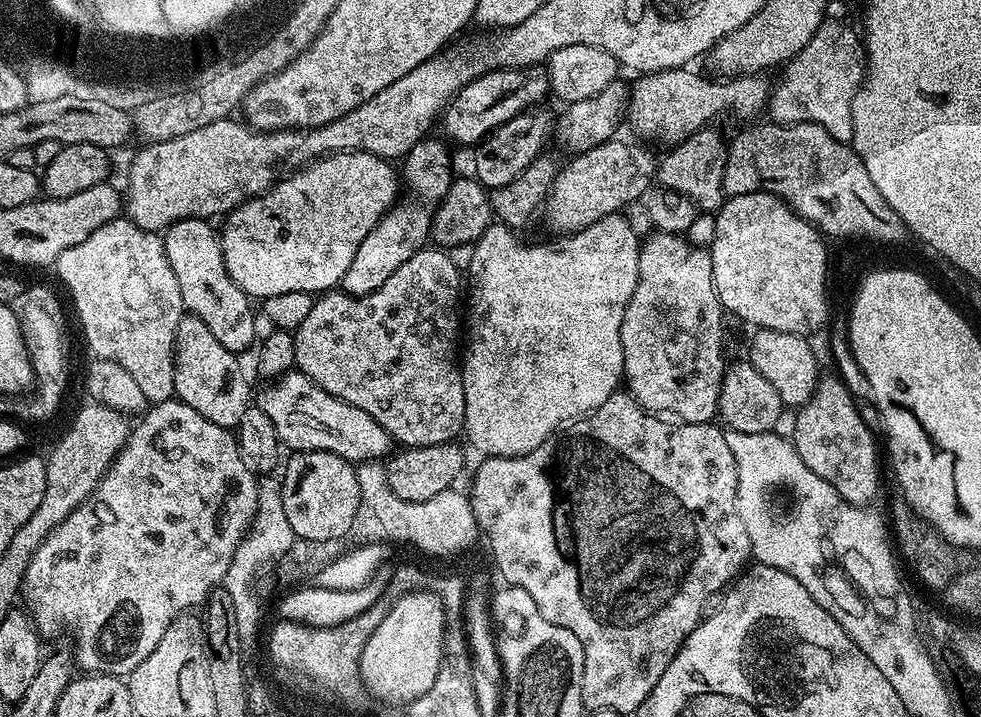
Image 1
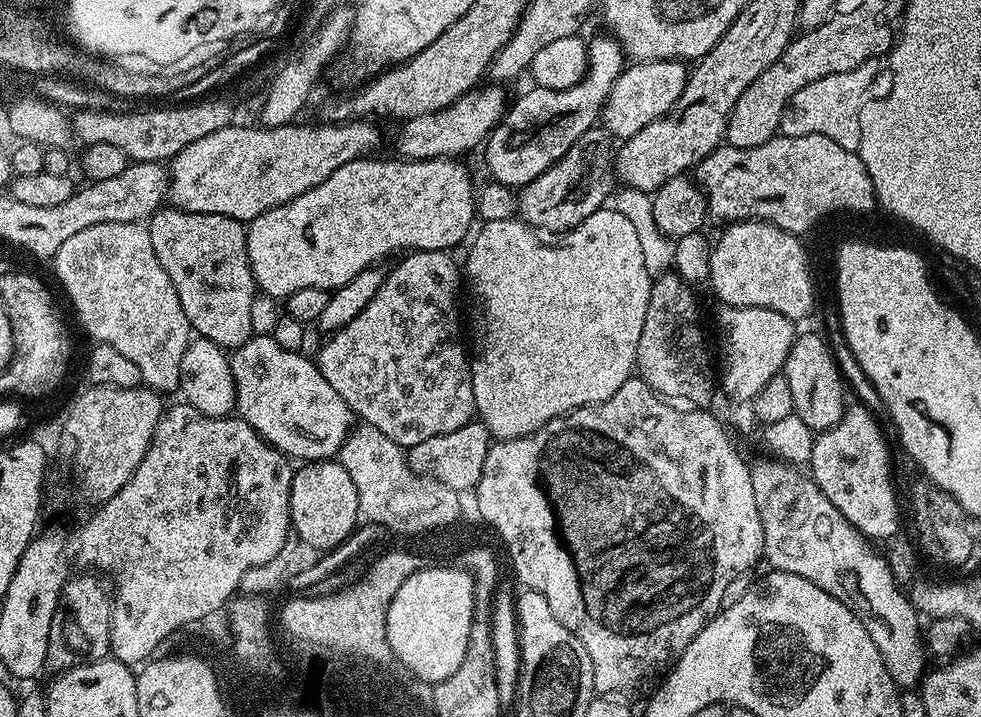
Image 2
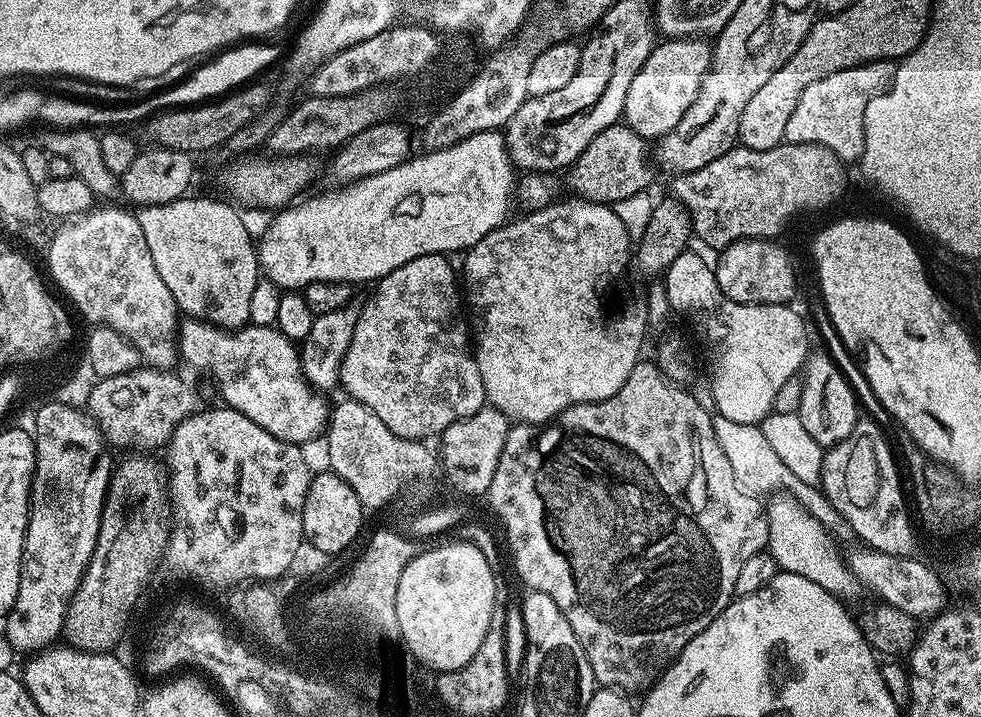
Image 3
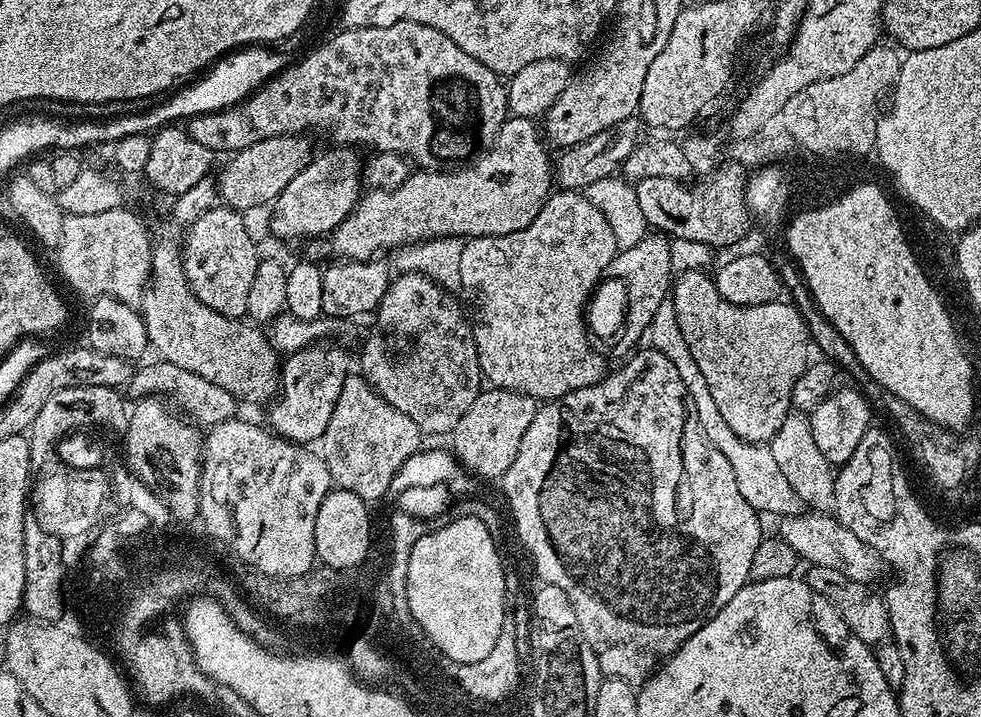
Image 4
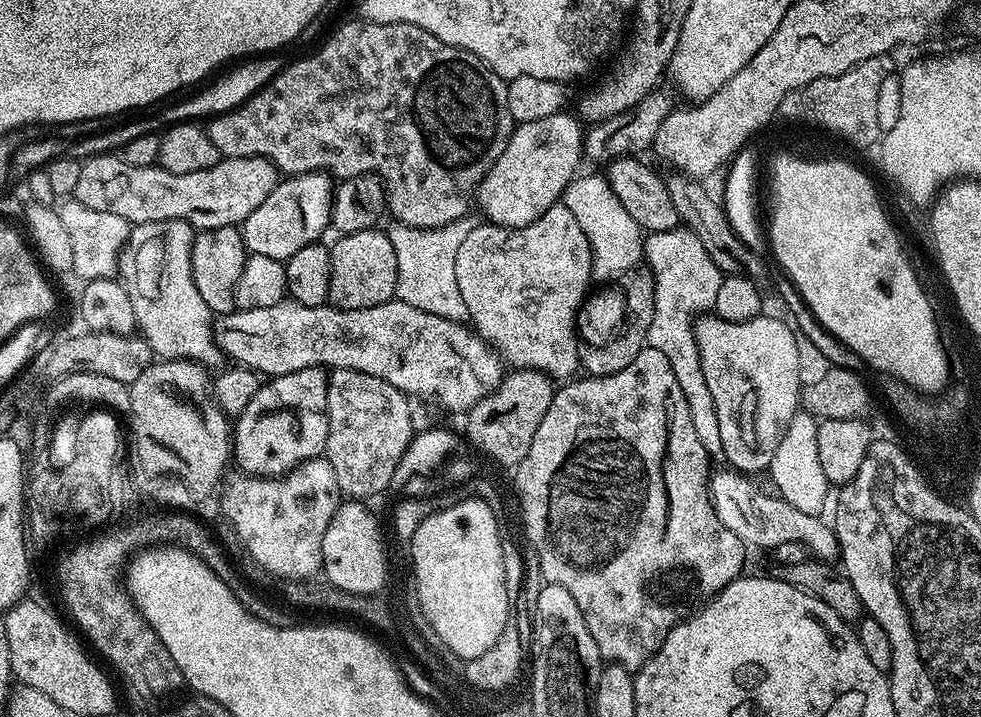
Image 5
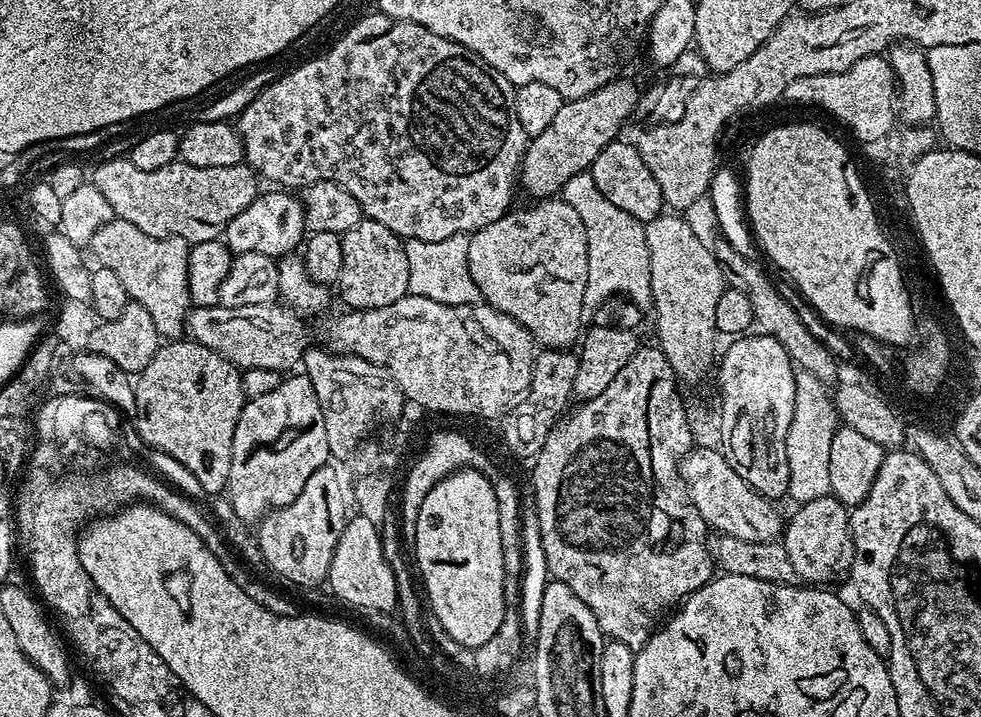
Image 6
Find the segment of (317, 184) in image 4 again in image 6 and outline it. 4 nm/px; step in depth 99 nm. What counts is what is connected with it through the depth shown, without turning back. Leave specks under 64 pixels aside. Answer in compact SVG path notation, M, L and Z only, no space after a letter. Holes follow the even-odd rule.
M288 190L268 191L272 192L261 191L256 195L254 202L250 202L250 206L246 206L238 218L230 218L222 239L233 254L241 256L247 252L257 252L273 258L283 258L301 247L306 236L301 201Z

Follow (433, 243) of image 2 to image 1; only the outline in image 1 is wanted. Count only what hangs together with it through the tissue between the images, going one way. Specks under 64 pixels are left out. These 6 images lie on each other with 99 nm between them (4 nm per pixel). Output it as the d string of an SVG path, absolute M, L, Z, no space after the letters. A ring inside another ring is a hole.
M333 152L330 156L322 156L318 160L313 160L311 164L304 168L299 168L296 172L289 172L284 179L277 180L271 188L267 188L261 196L256 196L244 204L239 204L233 212L229 212L222 220L222 224L224 224L224 232L222 228L224 261L226 262L226 271L230 274L230 278L234 278L236 285L250 298L263 298L265 296L273 296L274 294L290 294L290 290L323 294L335 289L346 274L346 270L349 268L358 246L362 246L362 238L366 238L366 234L370 234L370 230L374 230L377 222L391 210L392 205L398 199L398 191L396 192L398 172L397 169L395 172L392 168L395 167L389 161L383 160L380 156L375 156L374 154L366 154L365 152Z

